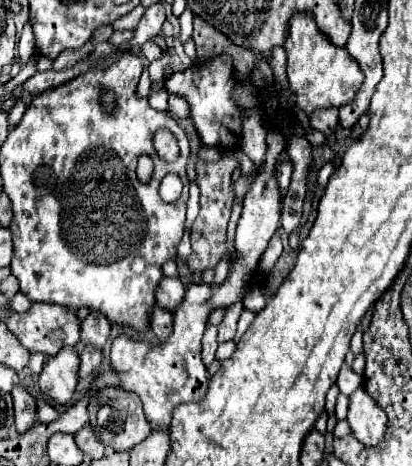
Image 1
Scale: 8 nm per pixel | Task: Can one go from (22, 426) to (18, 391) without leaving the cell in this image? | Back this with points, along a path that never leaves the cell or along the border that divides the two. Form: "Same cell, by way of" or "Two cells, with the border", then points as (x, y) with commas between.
Same cell, by way of (19, 416)

